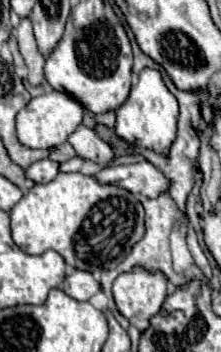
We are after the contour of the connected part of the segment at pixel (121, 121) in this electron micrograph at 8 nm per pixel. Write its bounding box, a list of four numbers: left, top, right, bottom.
[115,67,179,153]

